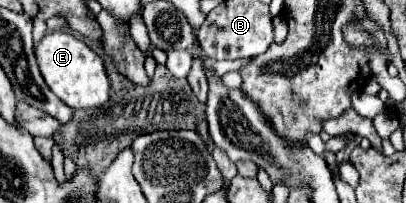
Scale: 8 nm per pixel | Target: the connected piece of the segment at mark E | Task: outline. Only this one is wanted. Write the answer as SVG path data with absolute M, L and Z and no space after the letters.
M54 30L46 32L34 52L48 88L70 108L98 108L110 100L110 78L104 60L86 42L74 38L70 32Z

